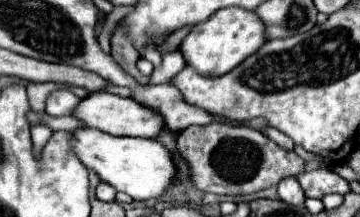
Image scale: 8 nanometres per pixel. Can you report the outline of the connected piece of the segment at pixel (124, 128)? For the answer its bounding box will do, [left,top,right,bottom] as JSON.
[72,91,164,137]

